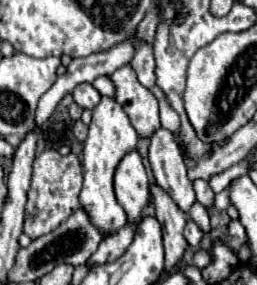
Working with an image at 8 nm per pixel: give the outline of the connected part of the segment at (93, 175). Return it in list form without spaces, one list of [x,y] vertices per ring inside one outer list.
[[[102,96],[102,100],[92,108],[92,124],[88,132],[88,140],[84,142],[84,156],[82,156],[82,168],[84,168],[84,186],[80,192],[80,202],[90,214],[90,220],[100,228],[104,234],[114,234],[120,230],[128,220],[124,208],[118,204],[112,188],[112,176],[122,160],[122,156],[136,148],[138,134],[132,128],[128,114],[124,112],[122,104],[118,104],[114,98]]]

